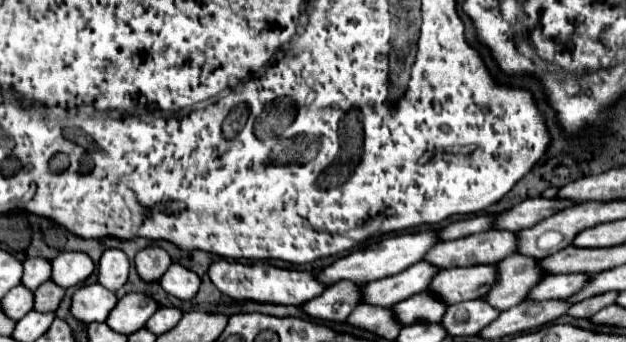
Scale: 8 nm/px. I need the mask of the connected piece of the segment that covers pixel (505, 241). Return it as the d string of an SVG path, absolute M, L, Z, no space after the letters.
M490 229L484 233L468 235L456 241L442 241L428 255L424 257L428 263L434 263L438 267L450 269L450 267L468 267L468 265L490 265L498 263L502 257L506 259L508 255L516 253L516 233L514 231L504 231L504 229Z

